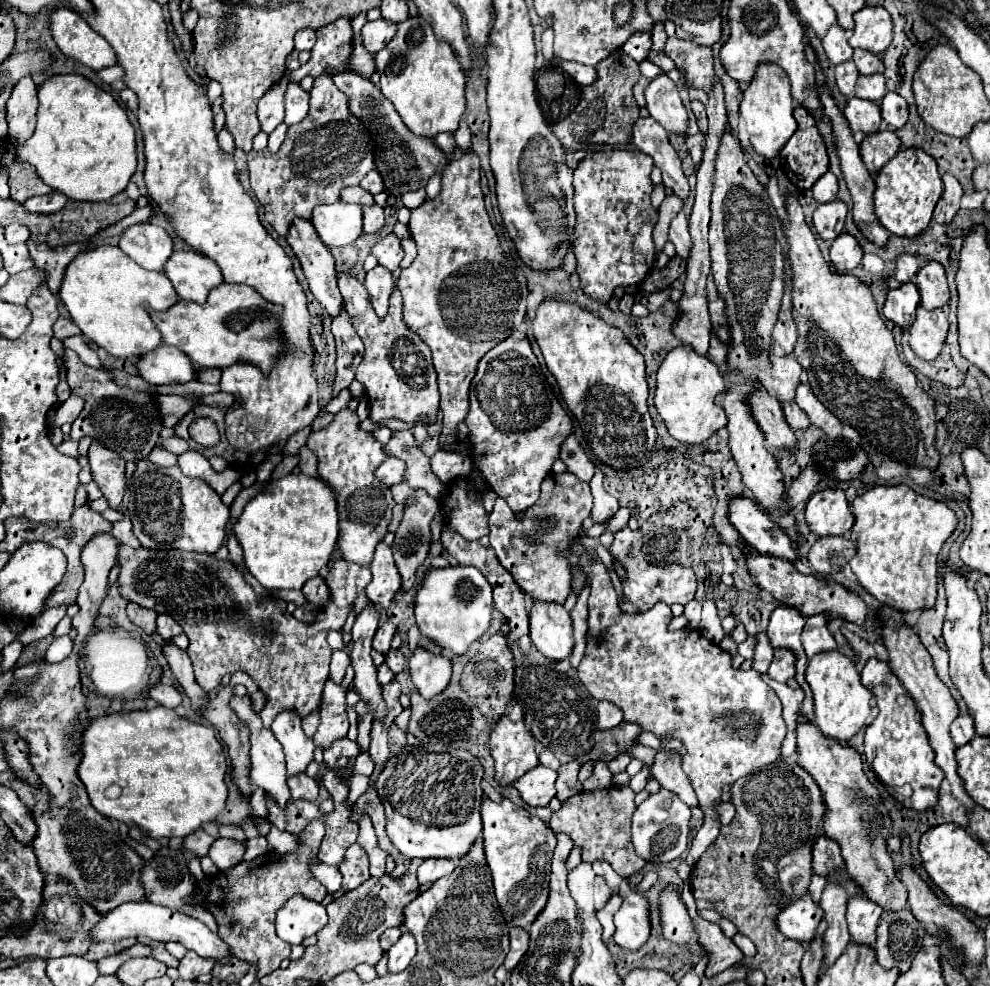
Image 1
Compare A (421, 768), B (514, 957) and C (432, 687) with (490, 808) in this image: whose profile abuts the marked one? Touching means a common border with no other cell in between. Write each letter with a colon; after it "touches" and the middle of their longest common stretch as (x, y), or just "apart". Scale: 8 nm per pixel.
A: touches (481, 818)
B: touches (519, 927)
C: apart

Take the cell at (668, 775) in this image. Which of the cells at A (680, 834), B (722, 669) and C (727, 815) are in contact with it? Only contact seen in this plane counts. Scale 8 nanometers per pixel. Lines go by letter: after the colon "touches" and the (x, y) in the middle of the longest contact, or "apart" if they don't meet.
A: touches (677, 795)
B: touches (689, 781)
C: apart

